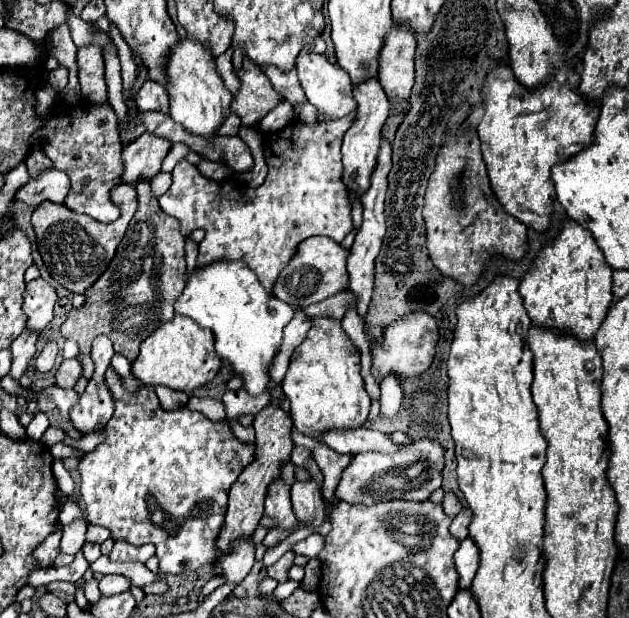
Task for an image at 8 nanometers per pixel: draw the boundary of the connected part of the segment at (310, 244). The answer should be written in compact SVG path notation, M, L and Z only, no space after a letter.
M312 236L304 242L300 242L296 256L278 274L278 280L274 282L272 294L296 310L296 308L326 300L334 294L342 292L348 286L348 272L344 266L348 254L350 254L348 250L344 250L340 244L332 242L330 238Z

